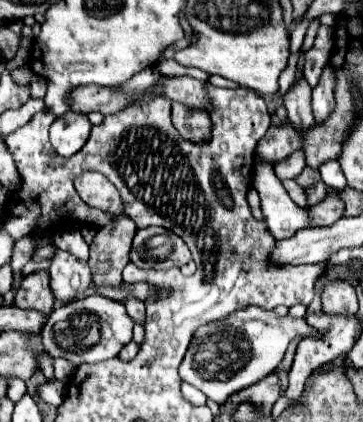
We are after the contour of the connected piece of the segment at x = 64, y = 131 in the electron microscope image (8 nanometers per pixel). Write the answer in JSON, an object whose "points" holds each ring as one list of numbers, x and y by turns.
{"points":[[69,111,69,115,55,119,55,123,51,125,51,145,61,157,71,157,83,149,89,133,91,123,87,115]]}

